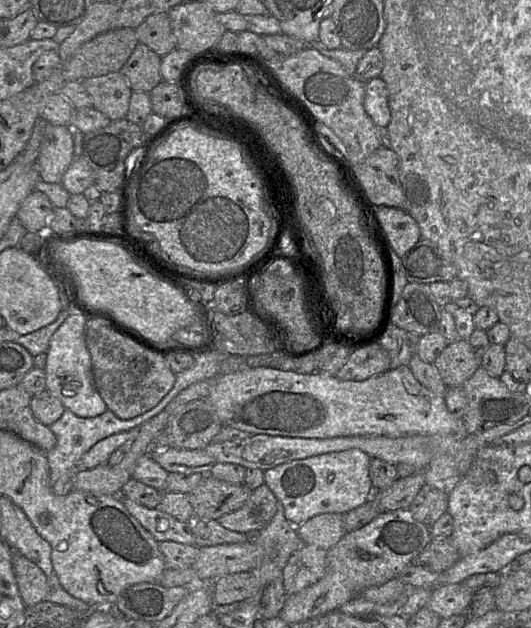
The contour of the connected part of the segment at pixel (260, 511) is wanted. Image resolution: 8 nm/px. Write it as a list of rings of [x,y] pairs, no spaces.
[[[263,484],[252,491],[241,508],[222,516],[218,522],[228,530],[246,534],[267,526],[276,512],[277,498]]]

